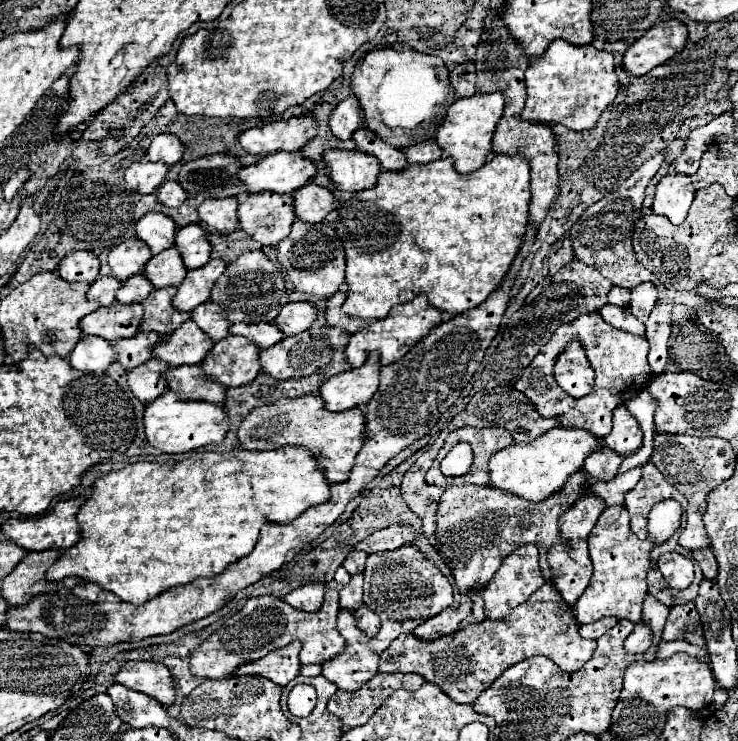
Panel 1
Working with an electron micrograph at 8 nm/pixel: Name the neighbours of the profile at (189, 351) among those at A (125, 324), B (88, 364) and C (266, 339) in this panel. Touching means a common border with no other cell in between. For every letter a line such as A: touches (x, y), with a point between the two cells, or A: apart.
A: apart
B: apart
C: apart

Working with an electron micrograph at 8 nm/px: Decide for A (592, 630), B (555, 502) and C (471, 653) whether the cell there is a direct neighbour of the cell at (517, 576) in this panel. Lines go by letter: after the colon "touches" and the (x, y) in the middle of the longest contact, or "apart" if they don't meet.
A: apart
B: touches (540, 565)
C: touches (516, 606)

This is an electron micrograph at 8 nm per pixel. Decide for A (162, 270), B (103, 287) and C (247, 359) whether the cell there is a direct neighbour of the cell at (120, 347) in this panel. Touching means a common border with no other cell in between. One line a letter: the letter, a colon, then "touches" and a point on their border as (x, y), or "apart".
A: apart
B: apart
C: apart

